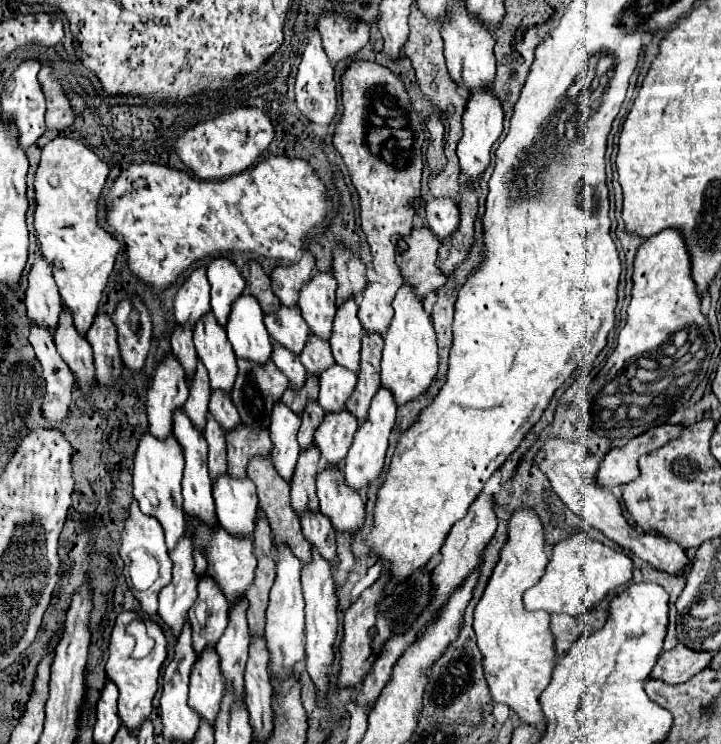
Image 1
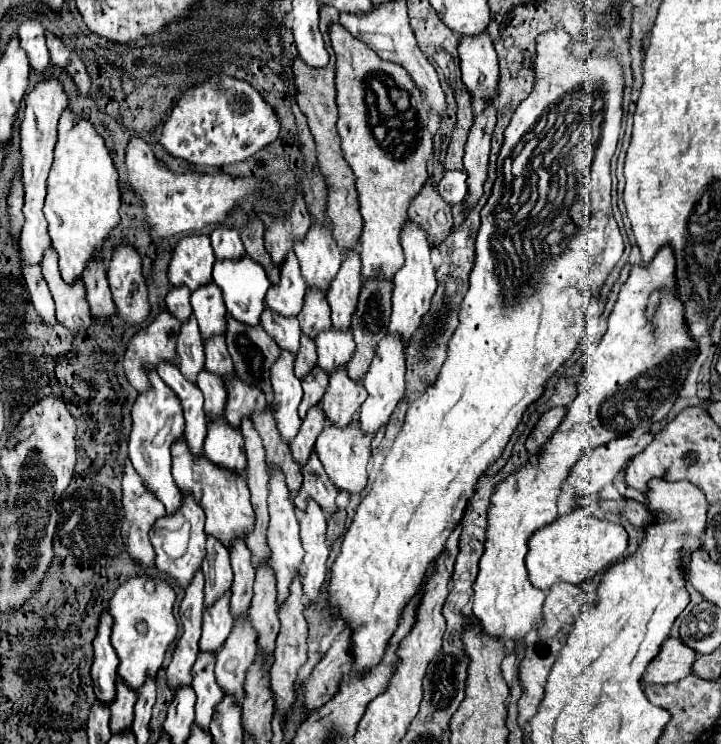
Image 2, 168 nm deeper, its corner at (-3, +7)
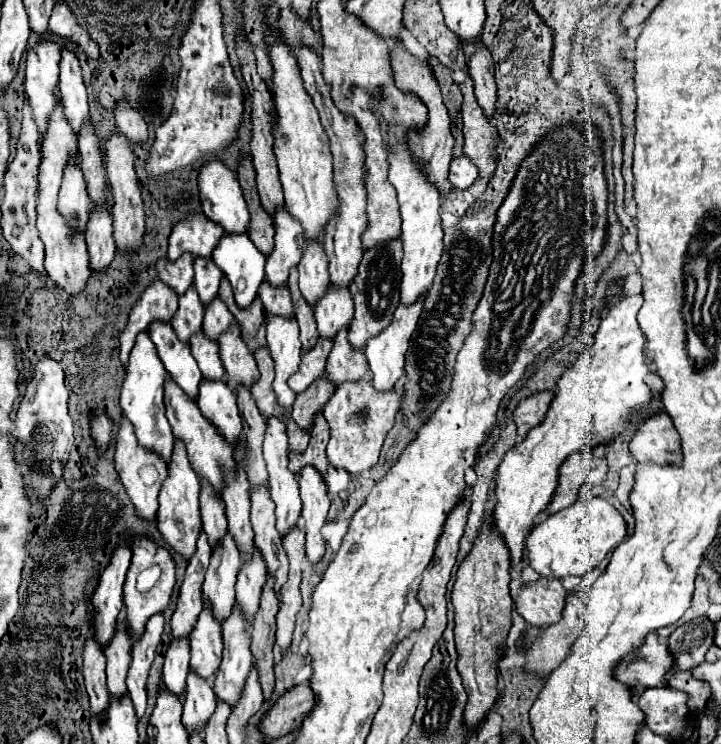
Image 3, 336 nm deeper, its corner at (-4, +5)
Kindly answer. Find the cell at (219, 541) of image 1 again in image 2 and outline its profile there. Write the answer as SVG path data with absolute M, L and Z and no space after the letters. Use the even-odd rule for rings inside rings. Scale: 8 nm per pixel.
M181 439L179 445L175 445L171 451L173 451L175 485L179 485L179 491L183 495L195 497L195 501L199 501L199 505L203 507L203 511L207 515L205 533L219 539L221 545L231 551L231 545L237 539L245 539L251 533L251 529L255 527L255 511L249 501L247 483L241 477L233 477L231 473L211 465L211 461L205 455L193 457L187 451L185 439ZM201 497L203 497L203 501L201 501Z

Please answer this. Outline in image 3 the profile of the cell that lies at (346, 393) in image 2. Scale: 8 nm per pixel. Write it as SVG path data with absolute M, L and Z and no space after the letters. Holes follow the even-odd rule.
M348 329L340 331L334 339L334 347L328 355L326 363L326 375L334 385L340 385L344 381L358 381L368 375L368 363L364 359L364 351L356 351L348 343Z

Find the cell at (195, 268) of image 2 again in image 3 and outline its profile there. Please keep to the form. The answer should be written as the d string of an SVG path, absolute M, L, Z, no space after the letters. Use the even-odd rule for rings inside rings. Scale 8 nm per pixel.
M190 213L174 225L170 233L168 257L176 261L186 251L194 257L210 257L222 235L224 229L218 223L212 223L204 213Z

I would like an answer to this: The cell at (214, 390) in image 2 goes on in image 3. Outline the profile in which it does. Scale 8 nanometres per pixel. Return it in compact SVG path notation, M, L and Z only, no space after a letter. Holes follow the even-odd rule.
M200 329L196 333L196 337L190 339L192 343L192 355L196 357L196 363L202 371L202 375L206 379L222 379L224 377L224 367L218 355L218 341L212 341L204 335L204 331Z

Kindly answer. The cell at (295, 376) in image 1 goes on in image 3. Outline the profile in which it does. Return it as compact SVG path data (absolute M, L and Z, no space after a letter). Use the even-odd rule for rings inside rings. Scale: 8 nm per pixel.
M264 281L260 285L258 295L260 295L260 299L264 303L264 309L268 313L284 315L284 317L294 315L292 301L290 301L290 289L288 287L268 287L268 281Z

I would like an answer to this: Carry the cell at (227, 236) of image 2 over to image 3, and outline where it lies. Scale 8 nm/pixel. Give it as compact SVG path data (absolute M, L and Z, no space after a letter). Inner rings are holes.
M212 159L208 163L204 163L198 171L198 189L200 189L200 201L202 201L202 211L216 223L220 223L224 227L226 233L244 233L248 229L248 209L246 209L246 201L240 189L240 183L236 179L236 173L232 169L228 169L222 161Z

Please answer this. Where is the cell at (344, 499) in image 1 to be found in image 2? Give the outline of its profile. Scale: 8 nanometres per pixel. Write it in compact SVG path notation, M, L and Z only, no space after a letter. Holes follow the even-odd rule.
M351 423L345 429L339 429L335 425L327 425L323 433L317 439L315 453L319 461L323 463L325 473L329 475L331 483L349 495L359 495L367 485L367 463L371 457L371 437L365 437L357 423Z

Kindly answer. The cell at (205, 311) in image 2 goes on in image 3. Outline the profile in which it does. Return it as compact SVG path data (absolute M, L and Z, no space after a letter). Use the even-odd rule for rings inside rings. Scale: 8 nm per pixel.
M194 259L194 285L204 305L208 305L218 295L218 285L222 271L212 263L212 259Z

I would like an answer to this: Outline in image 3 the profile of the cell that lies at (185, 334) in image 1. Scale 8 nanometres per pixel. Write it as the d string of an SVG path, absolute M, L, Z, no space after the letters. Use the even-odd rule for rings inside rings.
M182 255L180 259L176 259L176 263L172 263L168 257L162 257L156 263L156 271L164 283L168 283L178 295L182 295L192 285L194 279L192 265L194 265L192 255Z

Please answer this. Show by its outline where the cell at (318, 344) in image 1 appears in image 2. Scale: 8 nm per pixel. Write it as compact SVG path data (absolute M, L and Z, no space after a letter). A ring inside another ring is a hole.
M307 289L305 305L297 319L301 323L301 331L311 339L319 337L319 333L323 333L323 329L329 329L331 327L331 309L329 309L325 295L321 291Z

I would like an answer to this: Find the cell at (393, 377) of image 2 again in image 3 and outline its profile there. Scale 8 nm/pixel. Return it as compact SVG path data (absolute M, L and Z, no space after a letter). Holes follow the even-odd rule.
M424 295L418 299L418 303L412 303L412 305L398 305L398 309L394 311L392 315L392 323L380 331L380 335L374 335L372 339L368 339L366 347L364 347L364 353L368 357L368 365L370 365L370 371L372 371L372 383L376 389L380 391L386 391L386 389L392 389L396 385L396 381L402 377L404 373L404 357L406 357L406 351L408 351L408 341L418 325L418 319L420 319L420 313L424 309Z

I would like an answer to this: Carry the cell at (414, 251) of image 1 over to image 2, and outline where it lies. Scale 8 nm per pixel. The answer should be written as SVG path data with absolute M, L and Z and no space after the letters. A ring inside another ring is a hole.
M423 185L421 193L411 201L409 219L425 229L431 247L445 241L449 231L453 229L451 207L439 197L437 189L431 185Z

